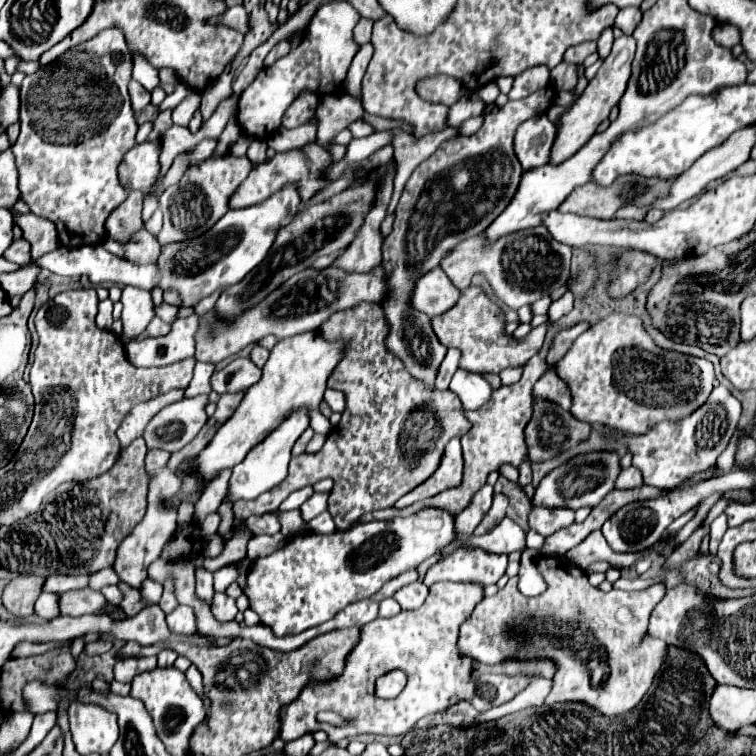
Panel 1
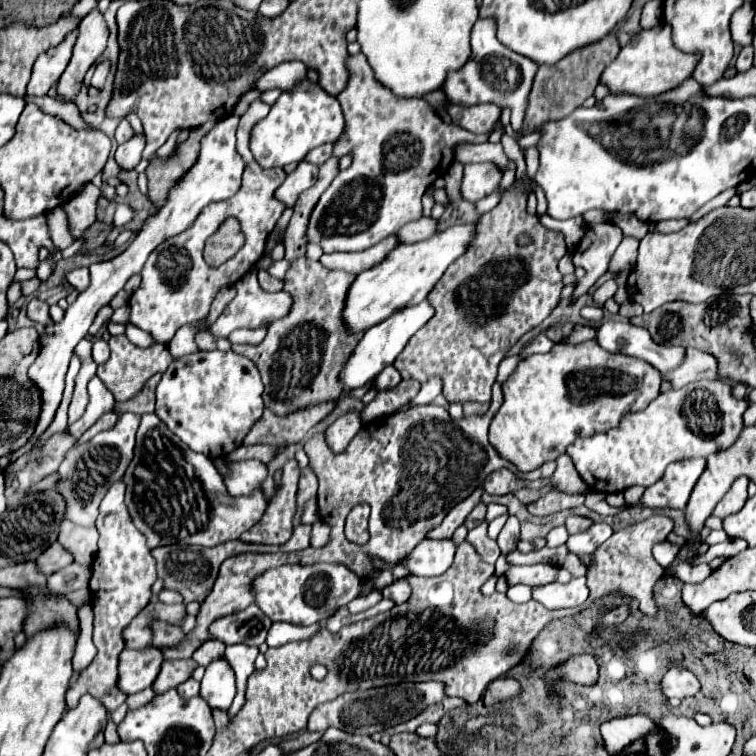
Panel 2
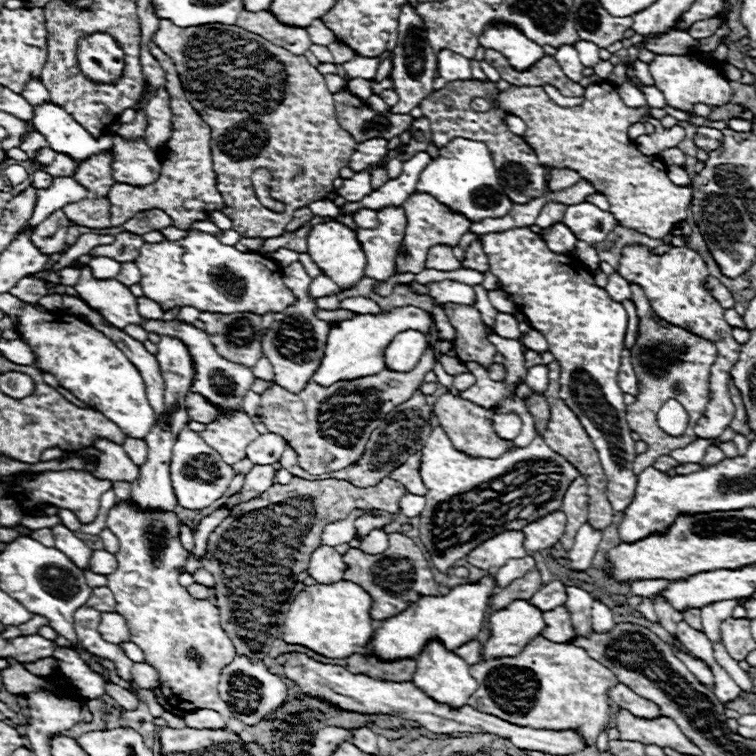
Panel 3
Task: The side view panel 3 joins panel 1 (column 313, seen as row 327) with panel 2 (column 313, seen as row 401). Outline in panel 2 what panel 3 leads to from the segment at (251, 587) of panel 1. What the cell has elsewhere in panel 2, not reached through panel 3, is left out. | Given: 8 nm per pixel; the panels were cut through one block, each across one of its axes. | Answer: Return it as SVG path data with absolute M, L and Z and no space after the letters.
M284 564L256 576L252 582L254 604L272 622L290 622L298 626L310 626L328 618L338 608L354 600L360 590L362 580L344 564Z

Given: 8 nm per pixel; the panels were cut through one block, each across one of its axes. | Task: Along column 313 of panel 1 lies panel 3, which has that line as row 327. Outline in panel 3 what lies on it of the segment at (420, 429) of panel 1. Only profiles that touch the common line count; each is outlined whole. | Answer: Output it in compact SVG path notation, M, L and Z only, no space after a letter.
M444 304L444 310L450 324L456 330L454 346L458 358L462 362L478 362L484 368L493 364L494 346L486 338L480 312L474 306L462 306L462 304Z

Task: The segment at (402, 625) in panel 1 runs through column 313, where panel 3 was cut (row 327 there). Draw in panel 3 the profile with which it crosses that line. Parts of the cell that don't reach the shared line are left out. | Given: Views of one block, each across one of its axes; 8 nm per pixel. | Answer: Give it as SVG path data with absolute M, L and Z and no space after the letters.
M626 246L622 250L618 274L628 282L636 282L644 288L648 300L652 302L654 312L662 320L686 328L696 336L716 342L718 358L712 364L712 374L710 374L712 402L708 404L704 418L700 418L700 422L694 426L694 432L698 438L720 436L730 426L734 416L734 404L730 402L728 382L730 382L730 368L738 362L740 356L740 344L732 338L732 326L724 320L724 308L704 288L706 278L710 276L704 260L690 248L670 248L670 252L666 254L652 254L648 246Z

